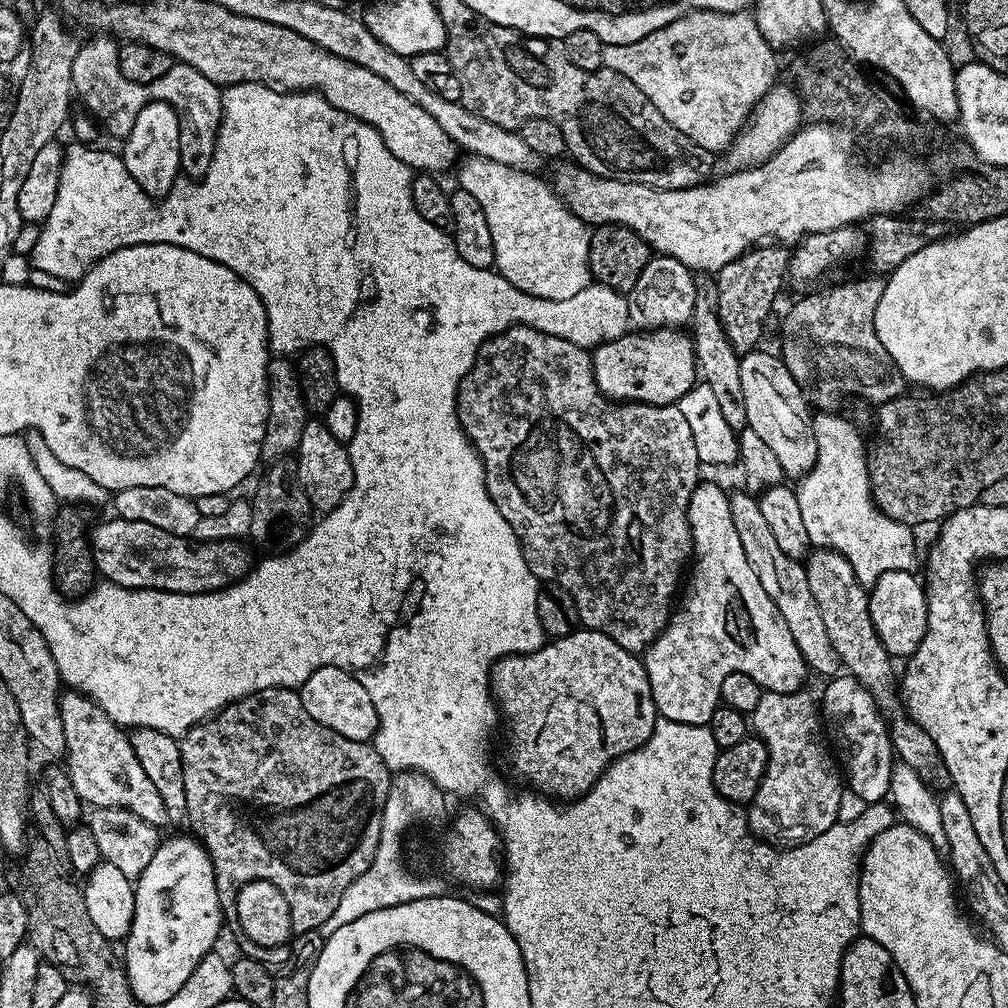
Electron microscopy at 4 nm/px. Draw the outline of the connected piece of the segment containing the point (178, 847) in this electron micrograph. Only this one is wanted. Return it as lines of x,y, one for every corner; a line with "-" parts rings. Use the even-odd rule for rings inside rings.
172,836
169,840
167,837
160,843
154,858
150,858
150,866
142,870
134,884
134,922
122,944
122,963
133,994
144,1006
163,1006
167,1000
174,998
174,994
178,994
180,987
186,983
186,978
194,974
194,966
198,966
198,962
217,947
220,928
222,932
222,913
212,860
204,845
188,836

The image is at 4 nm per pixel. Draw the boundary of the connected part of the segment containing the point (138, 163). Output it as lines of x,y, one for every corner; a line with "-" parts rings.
152,100
142,110
138,110
138,118
134,118
134,130
123,137
122,155
126,170
130,170
130,178
138,182
138,186
147,196
163,198
176,185
180,170
180,131
178,130
178,114
164,100

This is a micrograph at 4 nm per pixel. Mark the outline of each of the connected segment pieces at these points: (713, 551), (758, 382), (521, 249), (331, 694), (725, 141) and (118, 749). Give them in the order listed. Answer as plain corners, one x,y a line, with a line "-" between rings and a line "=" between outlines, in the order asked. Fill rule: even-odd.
708,482
698,485
688,503
694,559
687,577
688,593
684,596
684,608
677,607
671,613
660,637
642,656
656,711
665,720
711,725
714,710
720,704
720,687
726,674
750,674
754,682
770,692
799,692
805,687
804,679
810,676
810,669
790,635
790,626
786,626
786,618
782,618
778,606
770,602
770,594
762,590
762,582
758,582
758,574
754,574
754,566
750,566
742,550
742,538
738,538
735,521
732,504
718,485
=
757,350
746,352
740,356
740,369
742,370
742,398
746,402
746,418
748,427
754,430
774,450
774,455
778,457
778,462
782,462
782,470
789,481
796,482
803,478
816,464
818,446
816,445
816,435
812,429
810,419
809,401
804,395
804,391
798,386
798,382
790,374
790,370
784,365
783,359
772,352
=
469,155
467,159
464,165
459,165
458,184
478,198
482,211
486,213
486,222
490,222
490,235
494,237
495,271
504,276
506,282
531,296
551,300
574,298
574,294
578,294
578,290
585,288
592,280
592,271
588,265
593,234
591,225
575,216
555,191
539,180
536,172
502,166
502,162
484,160
481,156
=
322,666
314,670
310,678
306,678
306,682
300,685
298,691
302,698
302,706
306,706
306,711
310,718
314,718
314,722
330,726
330,730
342,734
342,738
368,742
375,737
380,719
374,710
374,702
370,694
366,694
366,686
355,680
350,672
338,666
=
747,11
691,12
674,22
670,22
665,28
658,30
654,34
646,34
646,38
642,38
638,42
604,45
604,67
610,68
626,78
630,78
630,82
634,82
634,86
638,86
638,90
642,90
642,94
646,94
646,98
650,98
650,102
654,102
654,106
658,106
660,113
671,124
678,126
678,130
682,130
682,134
686,134
698,146
710,150
713,154
723,153
731,145
732,141
736,139
737,134
740,133
740,129
747,125
752,112
756,109
756,103
772,89
773,84
777,83
776,56
777,53
768,45
766,38
762,38
755,19
=
68,690
61,695
60,717
62,730
66,734
66,746
63,751
63,755
68,756
66,771
78,798
82,798
85,805
93,809
125,808
138,814
138,818
153,824
157,830
163,829
163,824
169,823
170,820
166,802
162,802
162,796
157,787
150,782
149,775
142,770
142,762
135,756
129,733
121,725
116,724
91,696
86,696
79,690

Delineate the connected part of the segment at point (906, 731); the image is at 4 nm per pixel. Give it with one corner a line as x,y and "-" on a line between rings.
816,548
808,554
804,565
814,602
818,603
822,622
825,623
826,634
829,635
834,650
838,651
841,665
874,698
876,708
887,722
893,753
901,763
910,766
928,787
934,790
947,789
951,785
949,770
940,759
940,751
933,739
912,720
903,707
898,676
897,673
895,676
892,666
893,659
882,647
877,631
874,630
867,589
858,582
850,562
830,548

